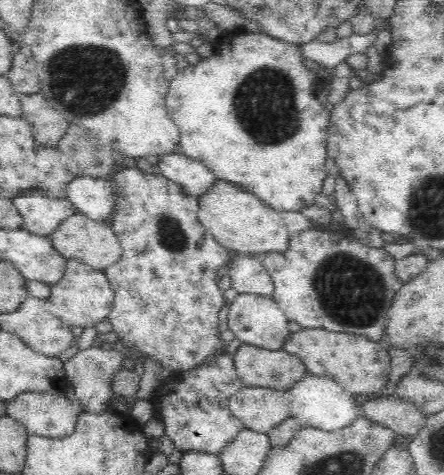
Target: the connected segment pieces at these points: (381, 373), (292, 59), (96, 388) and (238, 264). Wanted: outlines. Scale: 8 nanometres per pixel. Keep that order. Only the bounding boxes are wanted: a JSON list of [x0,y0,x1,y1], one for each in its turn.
[[281,328,390,396],[165,34,330,211],[63,346,128,414],[228,254,274,296]]

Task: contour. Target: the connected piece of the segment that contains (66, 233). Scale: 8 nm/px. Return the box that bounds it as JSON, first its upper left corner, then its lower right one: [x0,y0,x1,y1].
[48,213,122,271]

